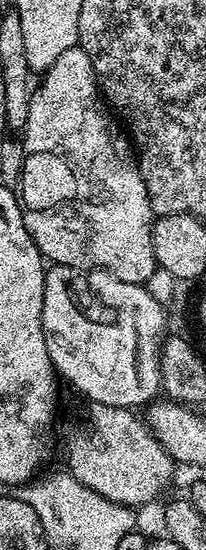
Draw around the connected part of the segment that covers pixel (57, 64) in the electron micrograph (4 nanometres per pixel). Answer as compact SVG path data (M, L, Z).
M78 45L67 49L42 72L40 79L43 80L38 80L31 92L27 126L21 131L27 156L23 159L23 180L18 190L29 237L33 237L44 260L52 264L110 271L119 279L146 281L157 268L149 193L139 172L132 140L121 130L100 92L89 53Z

